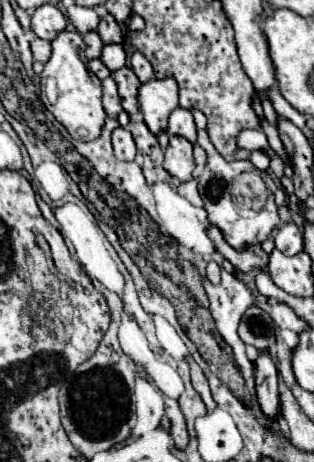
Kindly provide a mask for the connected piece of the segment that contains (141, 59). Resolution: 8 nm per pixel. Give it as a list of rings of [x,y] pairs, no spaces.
[[[135,52],[135,54],[131,56],[131,68],[133,68],[133,72],[137,74],[139,82],[143,82],[143,84],[155,78],[155,76],[153,76],[153,68],[151,68],[151,64],[149,64],[149,60],[147,60],[141,52]]]

